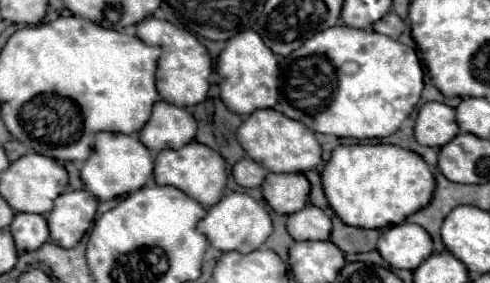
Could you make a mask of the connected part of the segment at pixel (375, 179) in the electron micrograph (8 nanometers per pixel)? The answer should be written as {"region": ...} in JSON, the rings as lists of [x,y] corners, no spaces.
{"region":[[[339,145],[329,163],[325,165],[323,173],[323,191],[333,207],[333,211],[339,215],[339,219],[347,225],[353,227],[365,227],[365,229],[383,229],[387,225],[399,225],[403,223],[409,215],[415,211],[423,209],[429,205],[433,189],[435,189],[435,179],[431,175],[429,165],[423,161],[421,155],[401,149],[397,145]]]}

